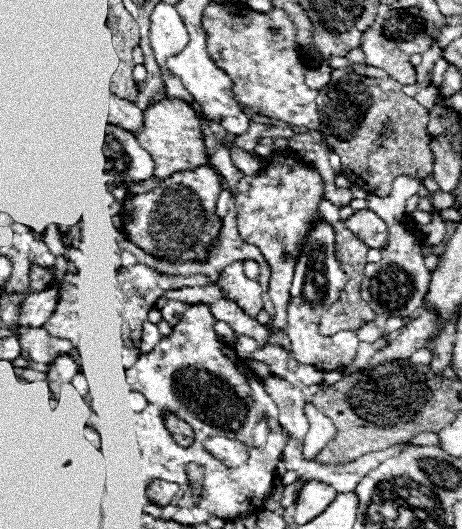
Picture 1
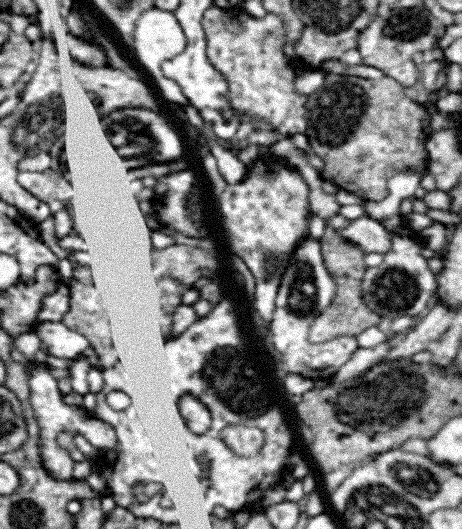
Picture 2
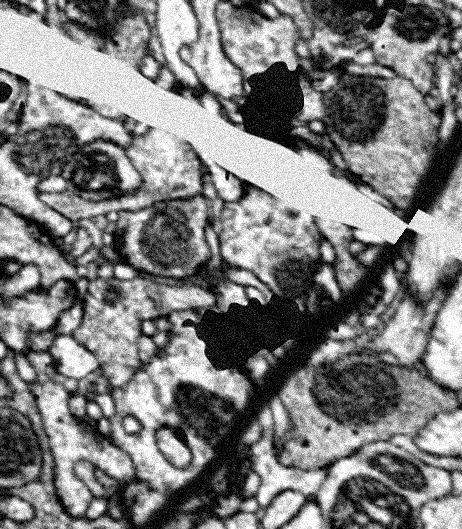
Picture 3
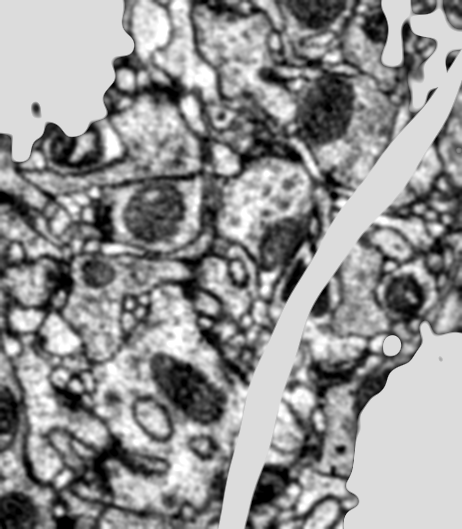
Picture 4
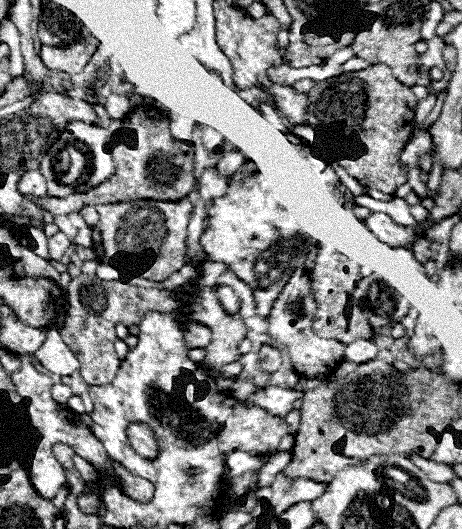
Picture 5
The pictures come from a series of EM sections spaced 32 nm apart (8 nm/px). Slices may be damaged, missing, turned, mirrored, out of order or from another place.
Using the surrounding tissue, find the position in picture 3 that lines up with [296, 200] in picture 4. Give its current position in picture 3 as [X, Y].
[302, 229]

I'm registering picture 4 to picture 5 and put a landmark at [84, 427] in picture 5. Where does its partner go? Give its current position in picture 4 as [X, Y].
[86, 410]

